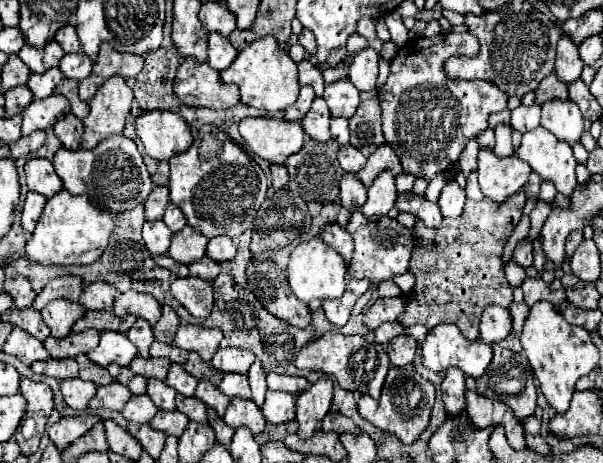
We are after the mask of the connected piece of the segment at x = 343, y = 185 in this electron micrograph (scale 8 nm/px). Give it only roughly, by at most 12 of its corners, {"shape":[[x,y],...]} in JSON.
{"shape":[[344,174],[340,198],[354,210],[366,202],[366,186],[358,176]]}

